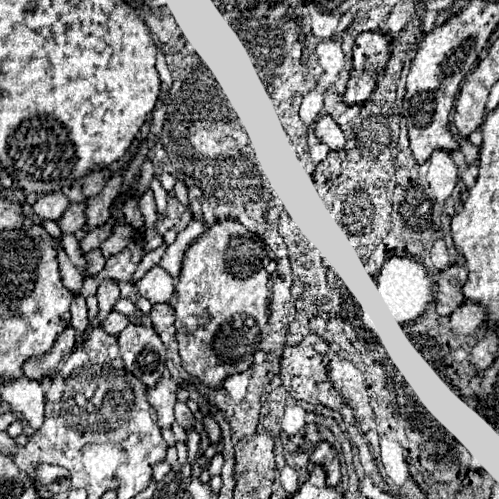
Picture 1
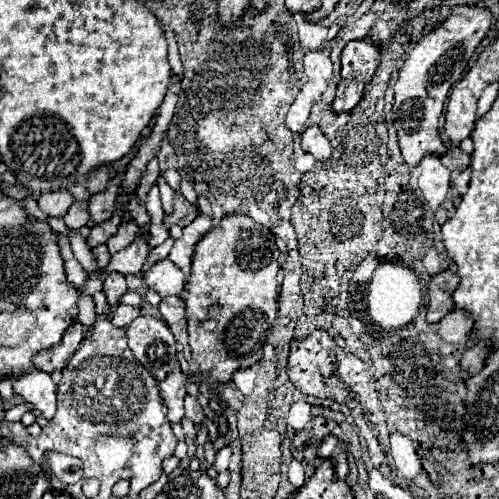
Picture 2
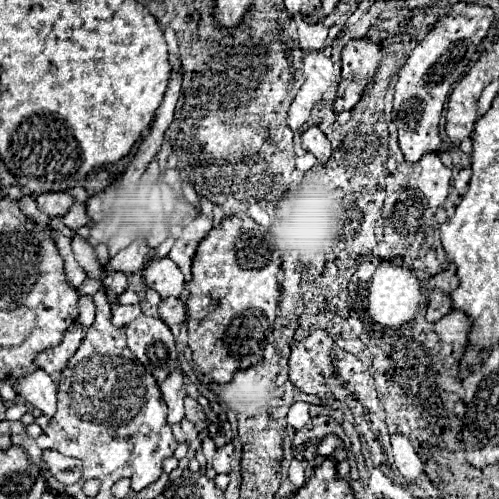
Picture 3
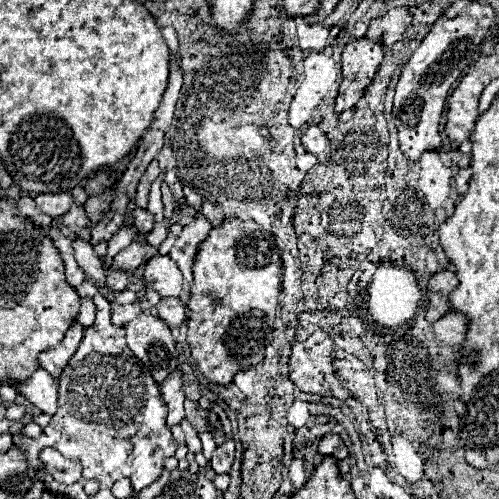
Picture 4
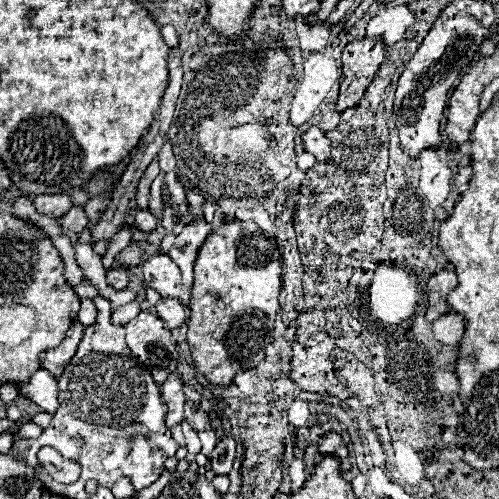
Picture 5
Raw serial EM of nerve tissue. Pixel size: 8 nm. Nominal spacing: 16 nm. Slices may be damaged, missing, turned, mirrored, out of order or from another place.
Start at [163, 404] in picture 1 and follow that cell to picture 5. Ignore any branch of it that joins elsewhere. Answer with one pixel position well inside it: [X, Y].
[172, 392]

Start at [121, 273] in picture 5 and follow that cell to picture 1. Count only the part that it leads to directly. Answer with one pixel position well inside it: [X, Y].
[108, 292]

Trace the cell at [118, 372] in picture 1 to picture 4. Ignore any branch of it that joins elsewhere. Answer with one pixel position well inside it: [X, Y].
[110, 416]

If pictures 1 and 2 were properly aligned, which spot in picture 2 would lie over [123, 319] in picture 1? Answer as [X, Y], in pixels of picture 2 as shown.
[132, 312]

